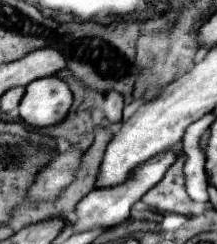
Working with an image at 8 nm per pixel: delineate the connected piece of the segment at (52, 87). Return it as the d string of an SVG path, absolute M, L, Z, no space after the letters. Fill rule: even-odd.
M47 77L27 85L19 113L31 127L51 127L65 121L71 105L73 93L67 83L57 77Z

